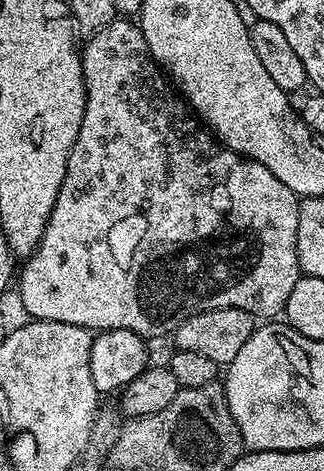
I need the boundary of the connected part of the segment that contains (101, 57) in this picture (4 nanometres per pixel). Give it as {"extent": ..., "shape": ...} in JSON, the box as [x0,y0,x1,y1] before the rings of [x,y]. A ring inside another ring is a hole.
{"extent":[16,18,300,338],"shape":[[[116,18],[87,40],[90,41],[84,44],[80,52],[86,83],[86,105],[84,118],[80,122],[80,134],[76,134],[76,142],[68,154],[64,182],[60,186],[60,194],[56,198],[50,221],[46,223],[42,241],[23,263],[26,265],[23,268],[21,265],[20,275],[16,280],[18,296],[22,299],[22,308],[27,312],[27,317],[48,322],[68,322],[72,326],[91,330],[132,330],[144,338],[151,338],[150,336],[169,337],[180,326],[180,322],[204,310],[235,308],[244,310],[255,318],[274,318],[277,317],[274,316],[277,312],[278,315],[285,313],[288,294],[292,294],[292,286],[296,286],[300,275],[296,250],[300,197],[288,190],[288,186],[284,186],[284,182],[280,182],[280,178],[276,178],[276,174],[272,174],[268,166],[260,166],[260,162],[233,152],[195,119],[181,95],[172,87],[171,81],[150,57],[148,42],[144,42],[144,34],[133,19]]]}

